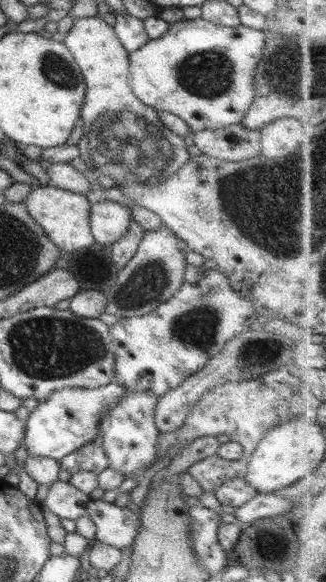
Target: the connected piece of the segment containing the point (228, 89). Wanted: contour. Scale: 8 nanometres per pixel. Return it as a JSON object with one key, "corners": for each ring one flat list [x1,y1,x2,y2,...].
{"corners":[[202,17,183,19,170,24,169,29,159,39,149,39,139,50,129,54,128,81,133,93,146,106,158,112,168,111,178,115,194,133,216,131,221,127,239,124,255,100,255,67,263,55,267,33,251,29,246,25,227,27,205,21]]}

